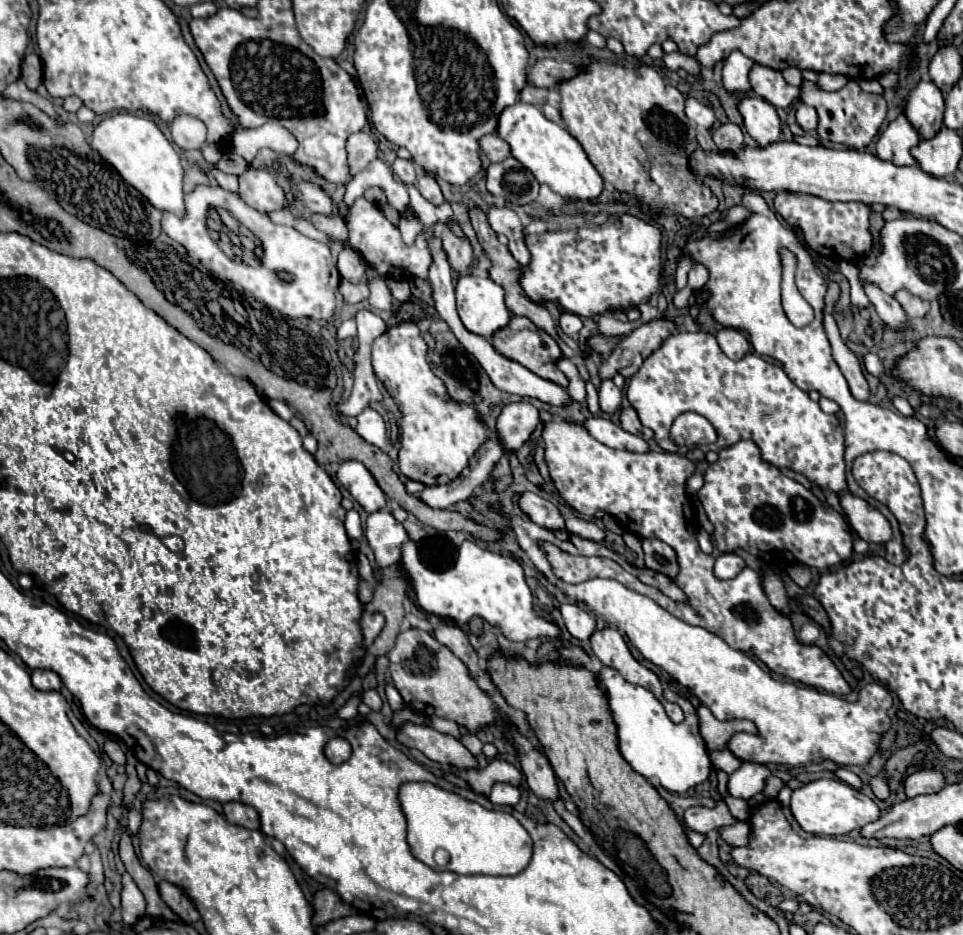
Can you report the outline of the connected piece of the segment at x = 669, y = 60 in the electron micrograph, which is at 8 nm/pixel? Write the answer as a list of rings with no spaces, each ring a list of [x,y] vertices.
[[[667,53],[663,55],[663,63],[669,71],[677,71],[677,69],[685,69],[689,75],[693,75],[695,79],[701,77],[701,67],[693,57],[681,55],[681,53]]]

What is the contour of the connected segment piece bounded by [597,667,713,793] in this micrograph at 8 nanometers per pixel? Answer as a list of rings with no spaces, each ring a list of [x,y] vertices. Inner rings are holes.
[[[601,667],[599,683],[607,689],[609,707],[617,723],[619,735],[619,749],[625,761],[643,777],[655,777],[663,789],[673,793],[685,793],[687,789],[703,783],[713,765],[705,747],[705,741],[699,733],[699,719],[695,707],[685,699],[685,719],[681,723],[673,723],[661,701],[645,687],[627,683],[615,669]]]

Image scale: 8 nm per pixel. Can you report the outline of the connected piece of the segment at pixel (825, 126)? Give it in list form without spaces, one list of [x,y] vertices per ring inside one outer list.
[[[803,81],[799,89],[801,89],[799,101],[815,107],[819,115],[817,135],[823,143],[841,143],[853,149],[863,149],[873,141],[873,137],[879,133],[881,123],[885,121],[887,103],[883,95],[865,93],[855,81],[849,81],[843,89],[831,91],[831,93],[823,91],[817,83],[811,83],[811,81]]]

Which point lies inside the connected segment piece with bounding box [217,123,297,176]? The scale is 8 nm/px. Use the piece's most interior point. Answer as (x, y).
(244, 143)

